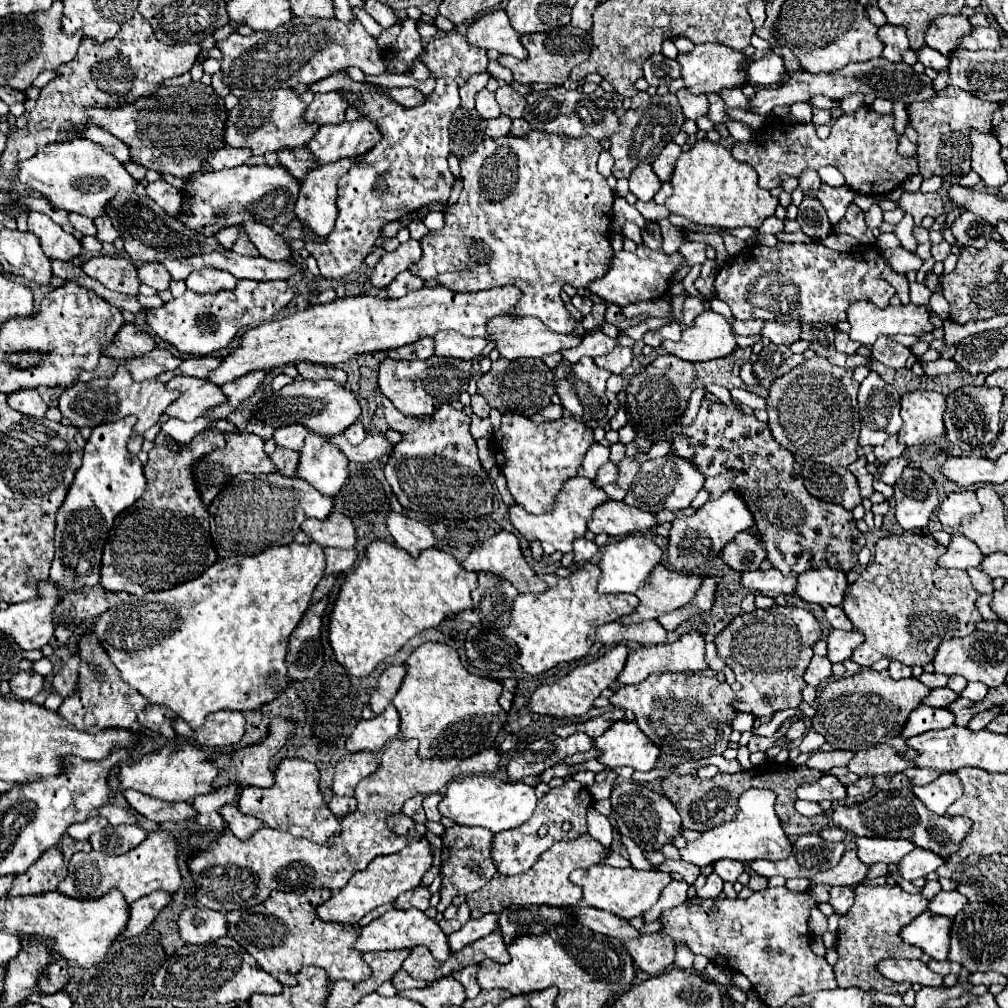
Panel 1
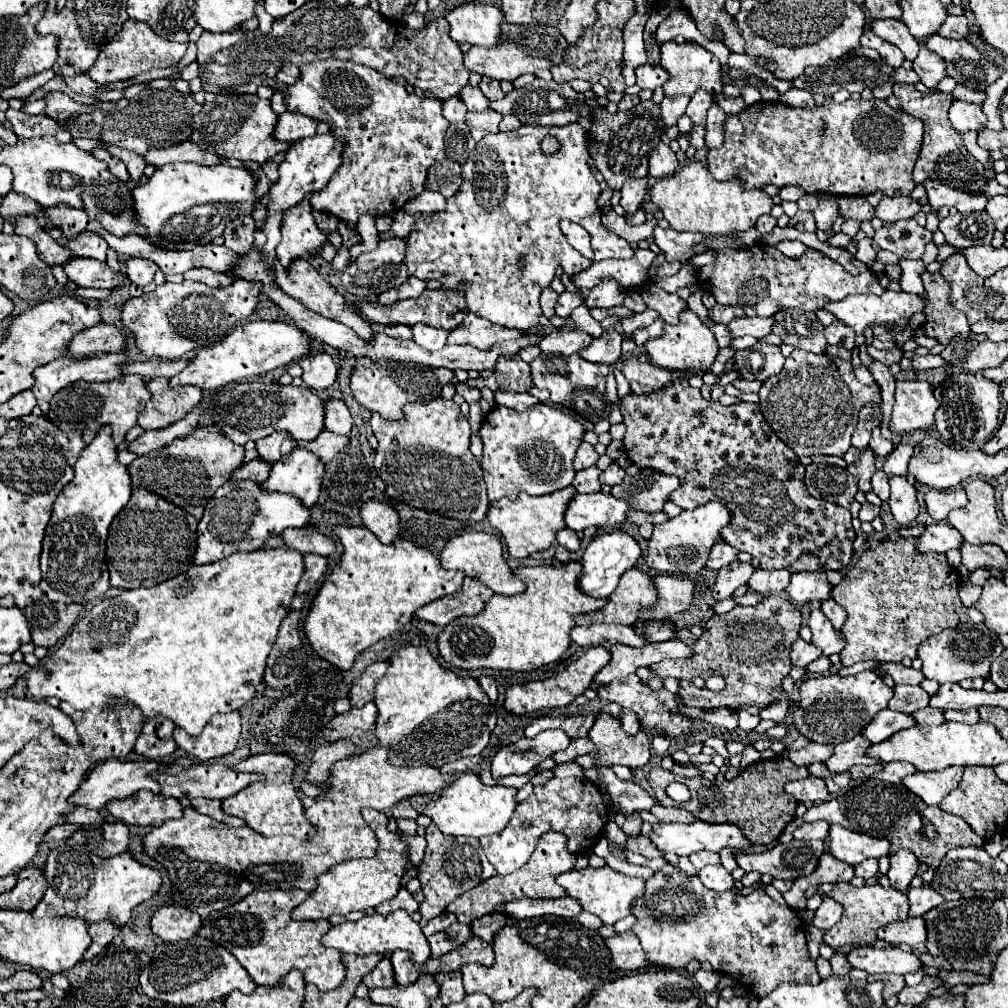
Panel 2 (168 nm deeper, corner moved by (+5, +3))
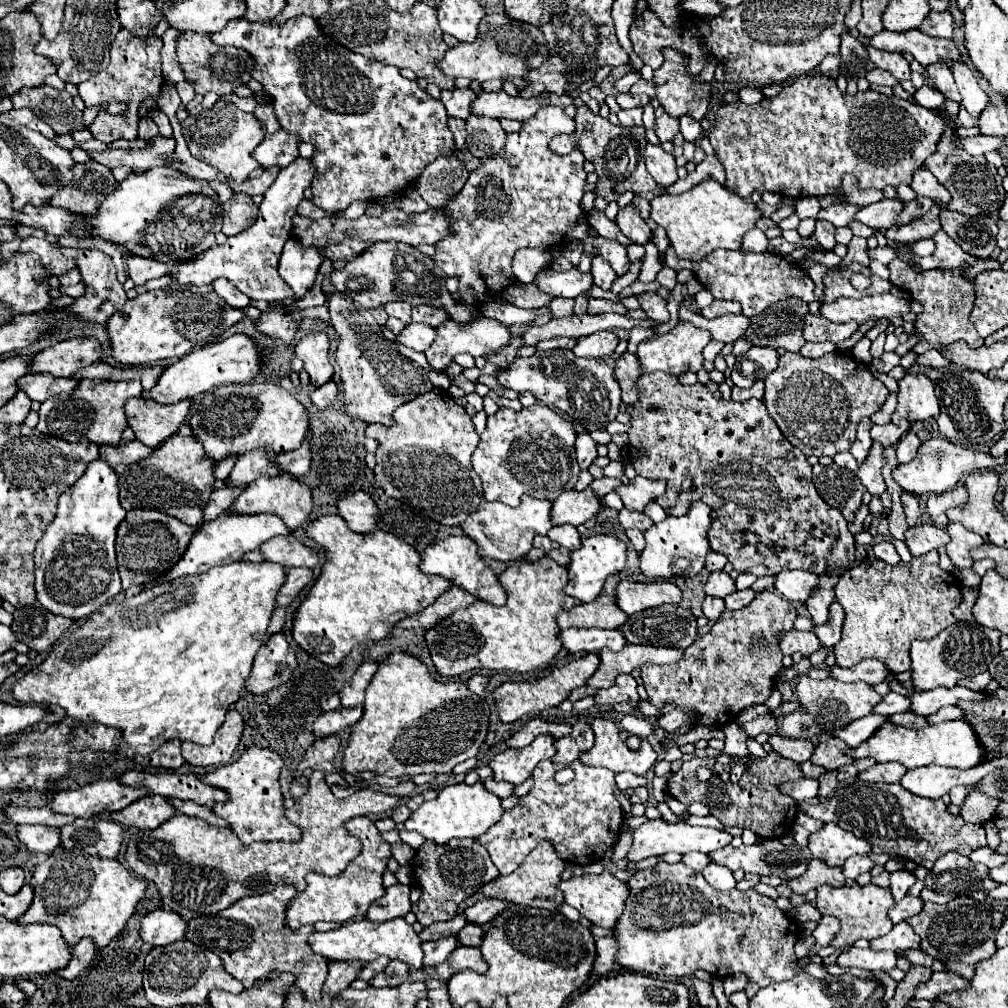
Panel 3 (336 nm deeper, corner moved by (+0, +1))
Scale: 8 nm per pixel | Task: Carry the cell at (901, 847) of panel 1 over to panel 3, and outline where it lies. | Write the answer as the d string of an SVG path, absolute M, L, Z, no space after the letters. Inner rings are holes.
M824 824L820 832L810 836L808 848L814 858L822 858L828 866L844 866L850 856L872 852L870 842L856 838L852 832L846 832L836 824Z

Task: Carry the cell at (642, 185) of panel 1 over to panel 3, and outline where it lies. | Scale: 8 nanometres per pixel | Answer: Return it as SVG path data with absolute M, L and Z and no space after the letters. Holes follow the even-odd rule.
M628 204L626 208L622 208L616 216L616 224L620 226L620 230L636 244L646 244L652 230L648 228L648 224L642 220L640 210L634 204Z

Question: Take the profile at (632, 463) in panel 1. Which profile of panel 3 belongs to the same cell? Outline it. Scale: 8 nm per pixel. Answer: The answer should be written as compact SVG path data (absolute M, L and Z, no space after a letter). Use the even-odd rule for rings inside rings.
M604 476L604 478L598 478L598 480L594 480L592 484L590 484L590 488L602 498L602 496L606 496L608 492L612 492L612 490L616 490L618 486L620 486L622 482L618 480L618 478L608 478L608 476Z

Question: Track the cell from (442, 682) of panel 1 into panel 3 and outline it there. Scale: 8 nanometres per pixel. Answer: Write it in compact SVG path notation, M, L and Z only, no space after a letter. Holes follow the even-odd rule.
M396 652L390 654L380 668L366 692L364 716L354 726L350 742L344 750L344 770L352 776L372 770L382 776L398 778L398 776L414 776L422 772L442 772L448 774L456 764L476 758L482 748L490 722L488 704L472 694L466 682L436 682L428 672L428 666L412 654Z

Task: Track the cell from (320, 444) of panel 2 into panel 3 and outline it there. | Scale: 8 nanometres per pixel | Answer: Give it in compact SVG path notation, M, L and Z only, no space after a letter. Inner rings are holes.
M310 440L304 442L300 448L286 452L286 454L278 454L276 456L276 464L282 466L282 470L290 476L298 474L304 476L310 470L312 464L312 448L310 448Z

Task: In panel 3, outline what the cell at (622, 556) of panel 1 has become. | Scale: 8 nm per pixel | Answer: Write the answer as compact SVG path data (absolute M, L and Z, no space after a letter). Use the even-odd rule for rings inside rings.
M594 534L586 540L582 540L580 550L572 552L572 560L568 564L568 572L570 572L570 584L566 586L570 596L582 600L582 602L592 602L594 598L598 598L604 590L604 582L608 576L618 574L628 560L628 550L626 550L626 542L618 540L616 536L604 536L604 534Z

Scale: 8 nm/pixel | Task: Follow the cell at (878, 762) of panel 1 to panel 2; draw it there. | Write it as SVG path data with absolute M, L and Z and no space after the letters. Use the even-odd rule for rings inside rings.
M863 736L851 738L849 742L839 742L833 748L833 756L825 762L827 770L831 772L847 772L855 764L877 764L877 760L869 758L865 752L869 748L869 742Z

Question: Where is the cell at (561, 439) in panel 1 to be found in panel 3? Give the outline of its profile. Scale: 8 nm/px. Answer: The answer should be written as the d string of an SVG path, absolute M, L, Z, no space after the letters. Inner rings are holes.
M540 404L522 412L500 408L494 416L488 416L488 426L472 454L472 466L484 484L484 500L518 506L522 494L556 500L562 492L572 490L580 472L574 456L576 436L572 422Z

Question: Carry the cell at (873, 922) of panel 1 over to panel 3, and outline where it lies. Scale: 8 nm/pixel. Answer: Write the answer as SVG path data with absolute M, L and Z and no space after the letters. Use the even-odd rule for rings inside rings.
M852 884L852 886L842 886L842 888L834 888L834 886L822 886L818 888L818 896L816 896L816 906L822 914L830 914L830 916L836 916L842 924L840 932L832 938L832 942L828 944L830 948L846 948L846 946L852 946L858 938L866 938L866 940L872 940L872 938L878 938L878 936L884 936L892 930L892 922L888 918L888 910L896 904L892 894L890 894L890 888L880 888L876 884L866 884L866 886L860 886L860 884Z

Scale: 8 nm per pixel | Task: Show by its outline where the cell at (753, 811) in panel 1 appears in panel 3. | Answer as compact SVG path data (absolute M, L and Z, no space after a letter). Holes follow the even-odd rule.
M648 820L646 824L642 824L640 828L634 830L634 842L632 848L628 852L628 860L630 862L640 862L644 858L650 856L662 856L666 852L678 852L678 854L686 854L686 852L702 852L702 854L710 854L718 848L724 848L732 842L732 836L726 834L724 830L716 830L716 828L704 828L704 826L688 826L688 824L670 824L664 820Z

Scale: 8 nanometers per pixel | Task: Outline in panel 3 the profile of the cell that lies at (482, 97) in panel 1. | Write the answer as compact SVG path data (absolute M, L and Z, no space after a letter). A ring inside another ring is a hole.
M456 88L456 90L444 90L442 92L442 104L446 106L448 116L456 116L466 120L472 114L472 102L478 98L476 92L470 88Z

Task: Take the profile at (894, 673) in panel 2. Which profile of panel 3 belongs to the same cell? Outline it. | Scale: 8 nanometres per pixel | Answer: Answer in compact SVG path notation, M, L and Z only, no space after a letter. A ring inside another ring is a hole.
M862 660L858 666L850 668L850 670L842 670L838 666L832 666L830 668L832 676L838 678L838 680L844 680L844 682L856 682L856 680L864 680L868 684L880 684L880 682L898 682L896 680L896 674L882 662L876 662L876 660Z

